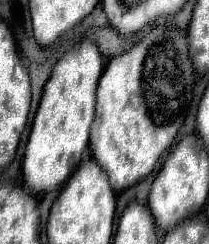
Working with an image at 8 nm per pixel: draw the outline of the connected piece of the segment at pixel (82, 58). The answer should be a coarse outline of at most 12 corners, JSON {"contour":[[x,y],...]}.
{"contour":[[92,41],[54,67],[24,155],[34,193],[82,161],[104,63]]}

